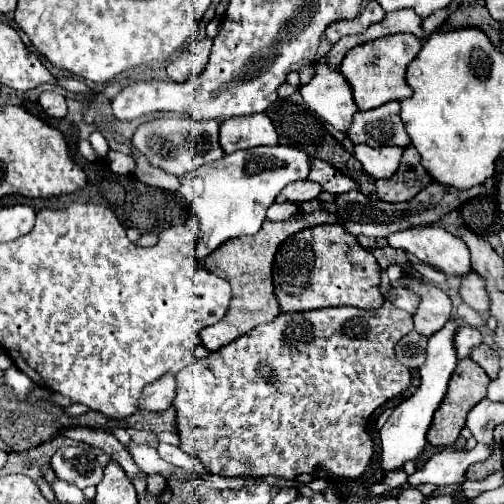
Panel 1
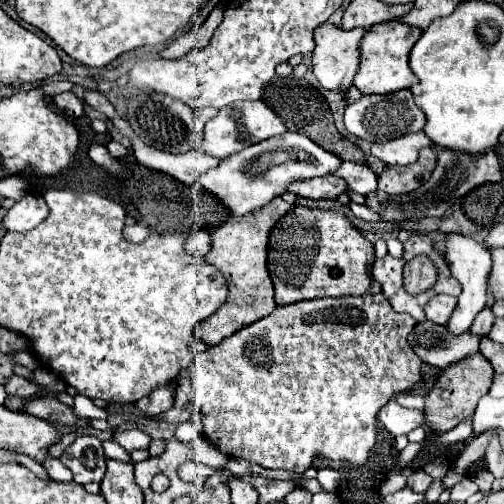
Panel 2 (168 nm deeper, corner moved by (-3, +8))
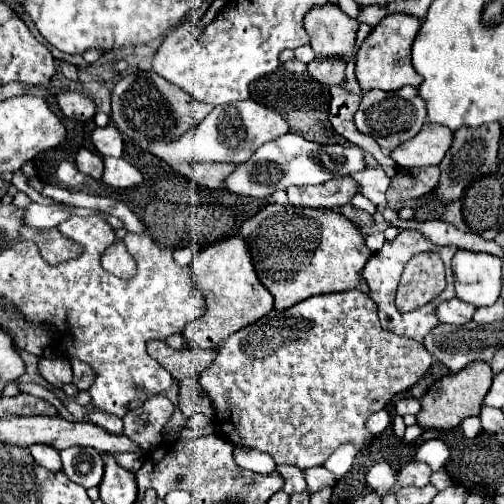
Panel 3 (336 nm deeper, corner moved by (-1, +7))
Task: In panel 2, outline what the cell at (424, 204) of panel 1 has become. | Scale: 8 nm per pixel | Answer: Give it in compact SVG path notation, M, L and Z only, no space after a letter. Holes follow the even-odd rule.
M439 150L437 158L439 158L437 168L433 170L429 182L425 182L421 188L417 188L409 194L403 194L403 196L389 196L381 190L375 190L375 192L365 196L365 200L367 200L365 206L369 210L377 212L381 216L381 220L385 220L385 222L403 222L403 220L417 222L417 220L427 218L427 216L441 218L455 204L455 200L463 198L473 188L487 184L487 182L499 182L501 180L501 168L499 168L499 160L497 160L495 152L489 152L489 156L485 156L485 160L469 160L469 156L461 156L459 152Z

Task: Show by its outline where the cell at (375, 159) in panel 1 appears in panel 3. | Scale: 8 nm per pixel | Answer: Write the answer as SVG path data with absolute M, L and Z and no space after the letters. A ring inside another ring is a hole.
M425 125L411 141L399 145L391 159L401 167L429 167L439 165L453 145L453 131L445 125Z

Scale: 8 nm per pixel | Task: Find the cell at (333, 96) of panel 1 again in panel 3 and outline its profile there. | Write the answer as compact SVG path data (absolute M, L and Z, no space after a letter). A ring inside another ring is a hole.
M335 3L311 7L303 19L303 25L311 35L311 47L317 57L351 59L359 21L345 15Z

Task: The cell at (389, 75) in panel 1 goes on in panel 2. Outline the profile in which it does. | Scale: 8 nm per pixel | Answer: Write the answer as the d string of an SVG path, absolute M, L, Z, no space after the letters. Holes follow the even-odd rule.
M395 20L369 26L359 44L361 64L359 64L359 72L357 72L353 84L363 94L393 94L397 90L411 88L417 82L417 76L413 76L413 72L409 68L409 52L419 38L421 38L419 28L405 26Z

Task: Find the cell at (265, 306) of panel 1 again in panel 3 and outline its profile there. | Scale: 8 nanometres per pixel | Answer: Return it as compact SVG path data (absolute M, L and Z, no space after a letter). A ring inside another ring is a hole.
M239 235L201 249L191 261L191 283L199 287L207 305L207 311L183 329L187 343L195 349L215 349L219 341L255 323L273 309L271 293L267 293L267 289L257 281L247 243Z

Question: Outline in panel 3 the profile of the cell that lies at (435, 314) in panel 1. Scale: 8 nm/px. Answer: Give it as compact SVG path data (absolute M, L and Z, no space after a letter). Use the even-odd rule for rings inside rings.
M451 299L451 301L443 301L437 309L441 323L449 323L449 325L465 325L473 319L475 313L475 305L465 303L461 299Z

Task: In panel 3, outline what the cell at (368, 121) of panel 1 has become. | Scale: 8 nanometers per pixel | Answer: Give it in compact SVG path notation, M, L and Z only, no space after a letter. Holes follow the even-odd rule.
M407 85L397 91L379 91L379 89L365 91L359 111L355 115L355 125L361 133L375 137L385 153L391 153L395 147L415 137L421 131L425 119L427 119L427 109L423 97L419 95L419 89Z

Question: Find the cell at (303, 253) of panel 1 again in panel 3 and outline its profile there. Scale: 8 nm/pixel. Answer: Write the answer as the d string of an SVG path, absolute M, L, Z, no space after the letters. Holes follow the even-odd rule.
M271 203L263 207L257 215L247 219L239 235L245 239L253 267L257 271L259 281L265 285L265 289L275 299L275 309L283 311L307 297L321 295L321 293L337 293L347 289L361 289L363 287L363 267L371 257L369 247L365 245L365 239L357 225L349 221L339 211L331 209L307 209L307 207L295 207L295 205L277 205Z

